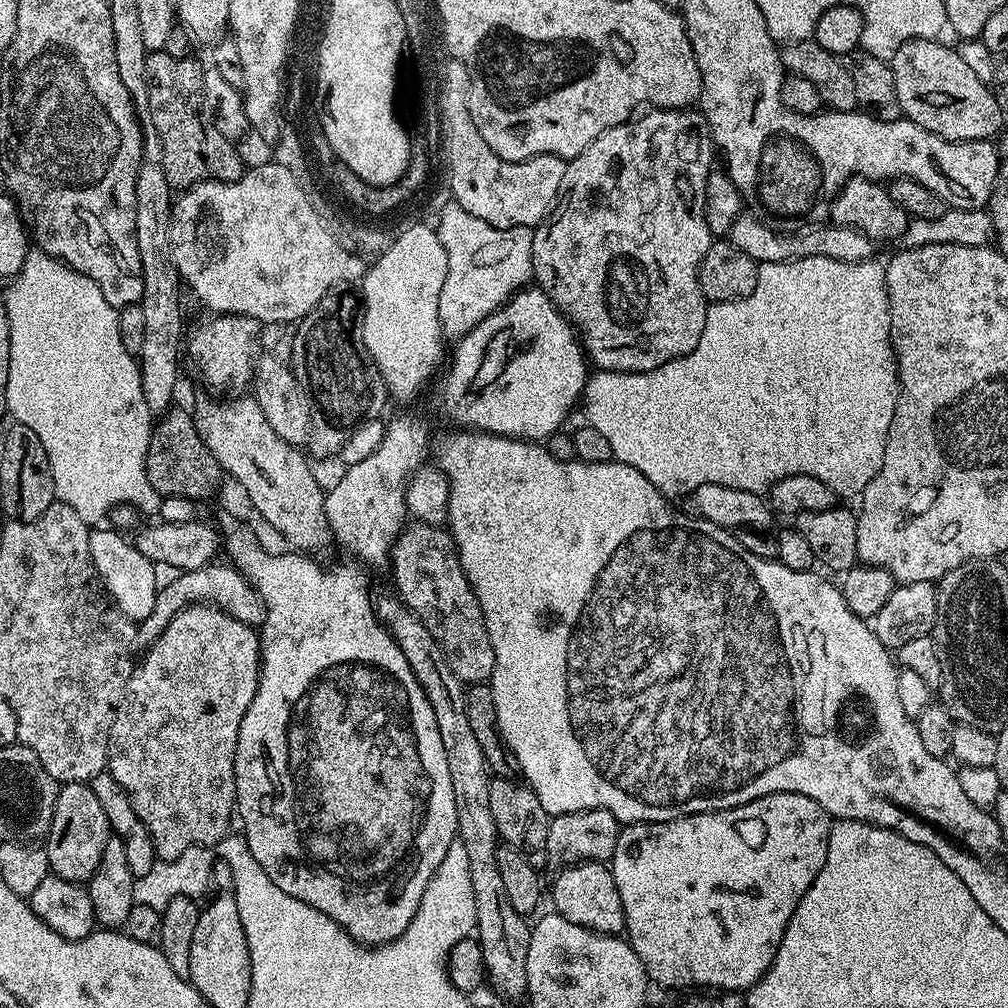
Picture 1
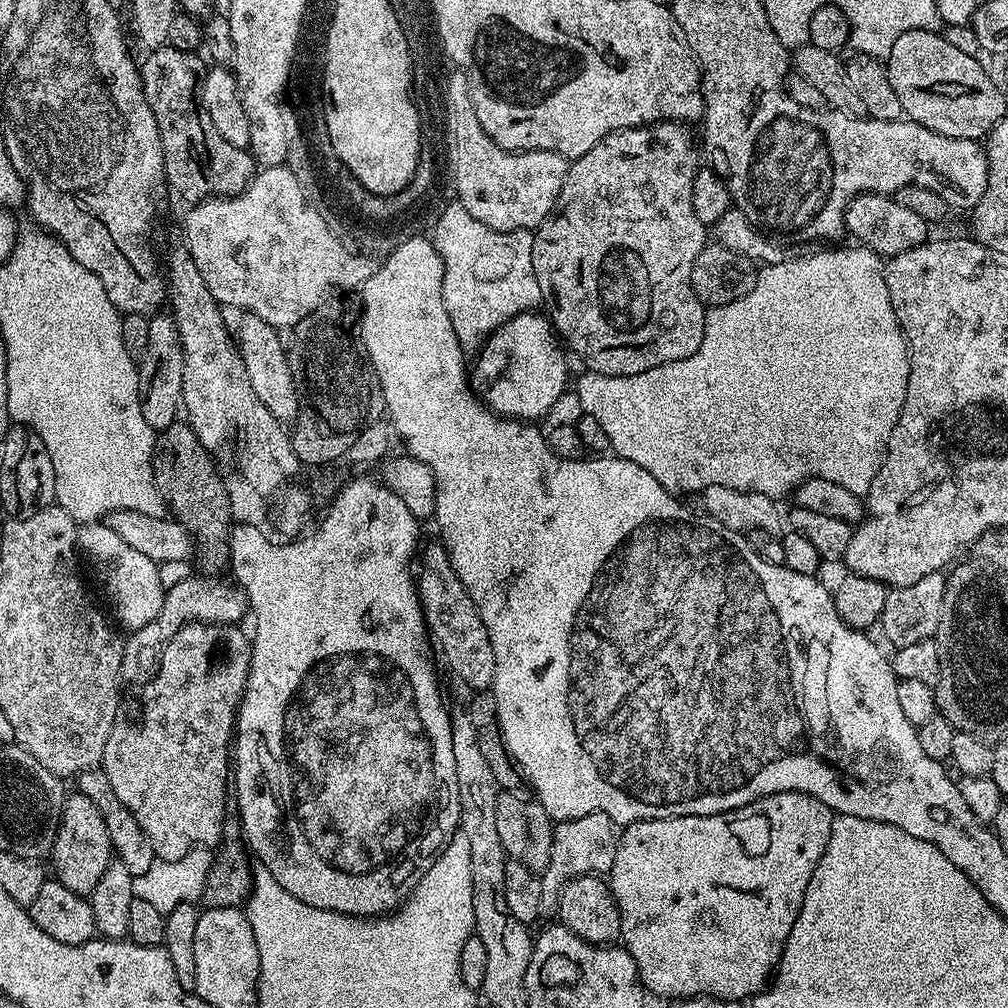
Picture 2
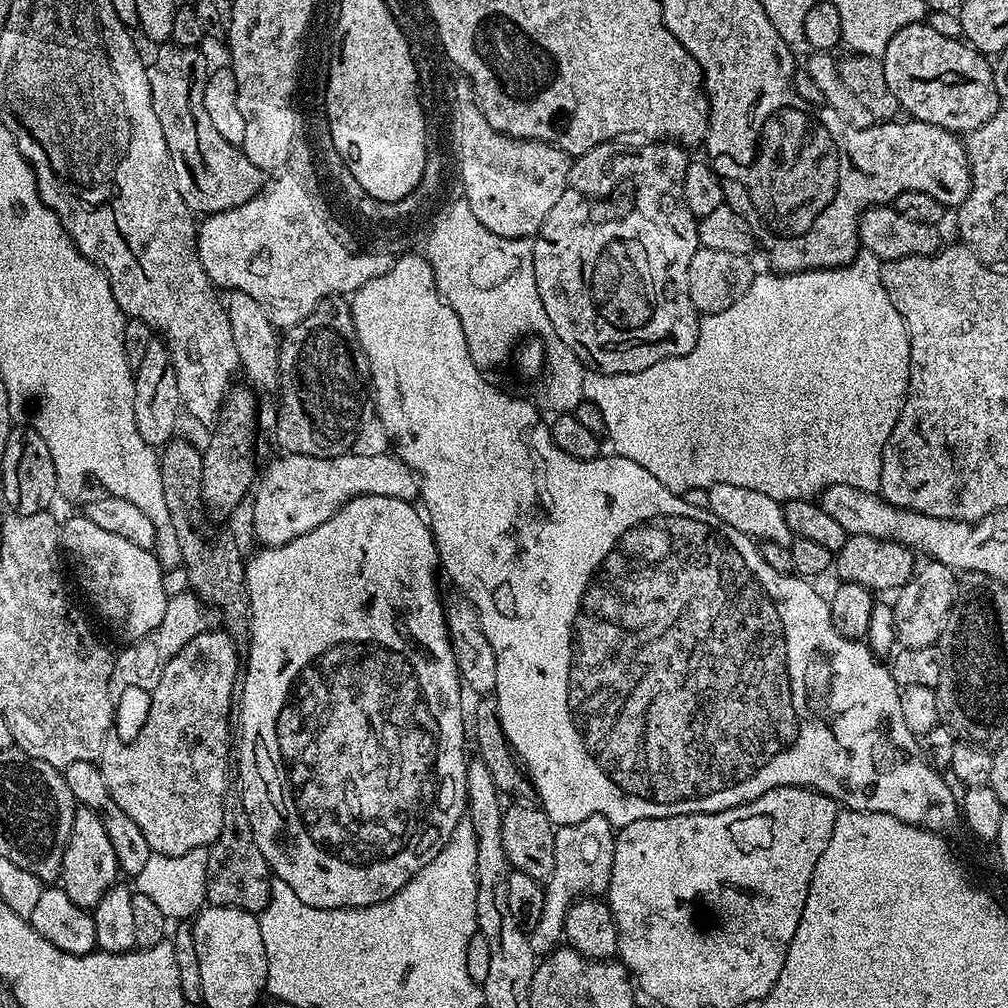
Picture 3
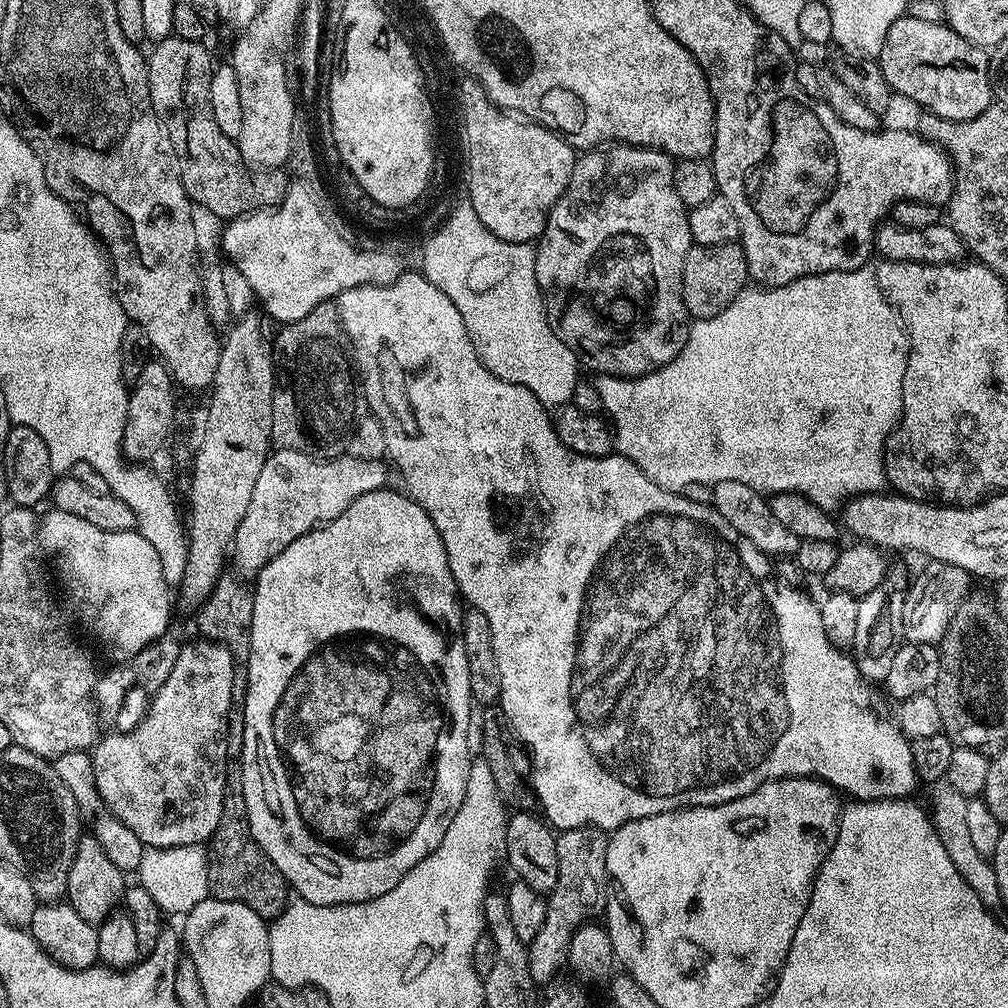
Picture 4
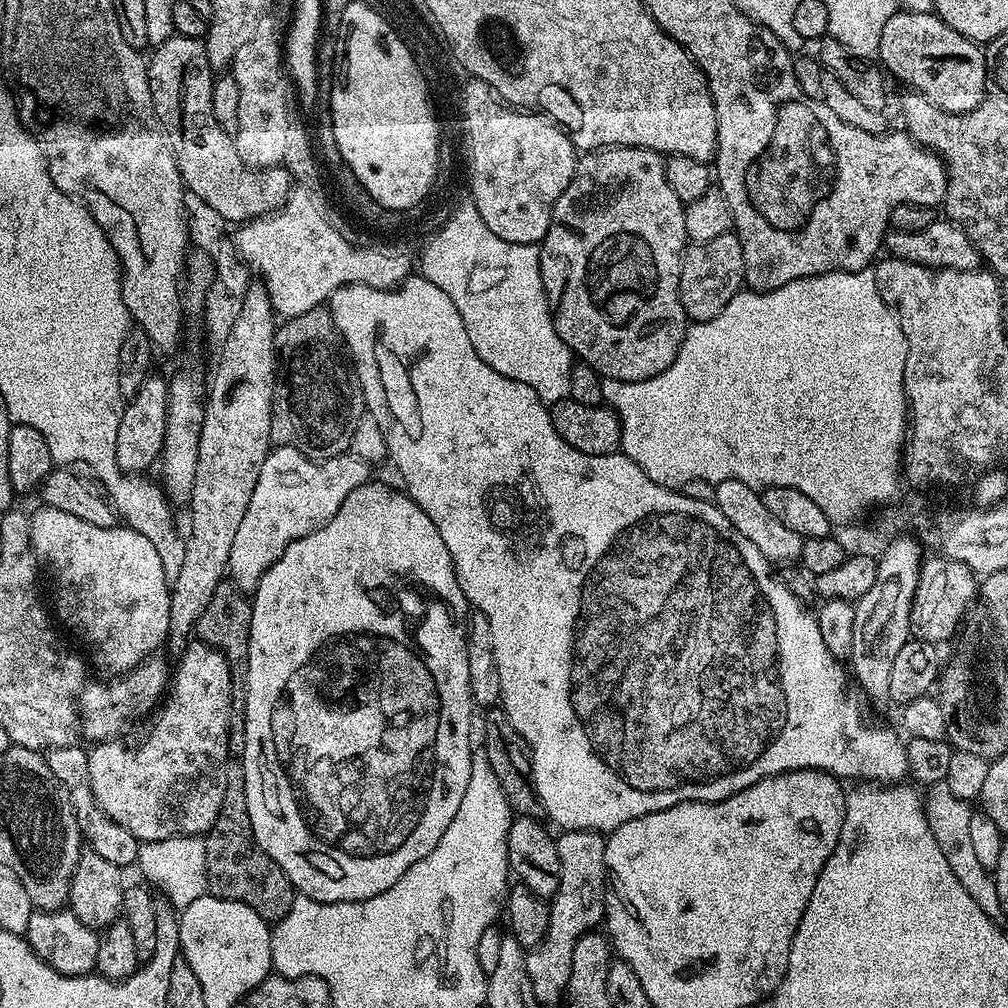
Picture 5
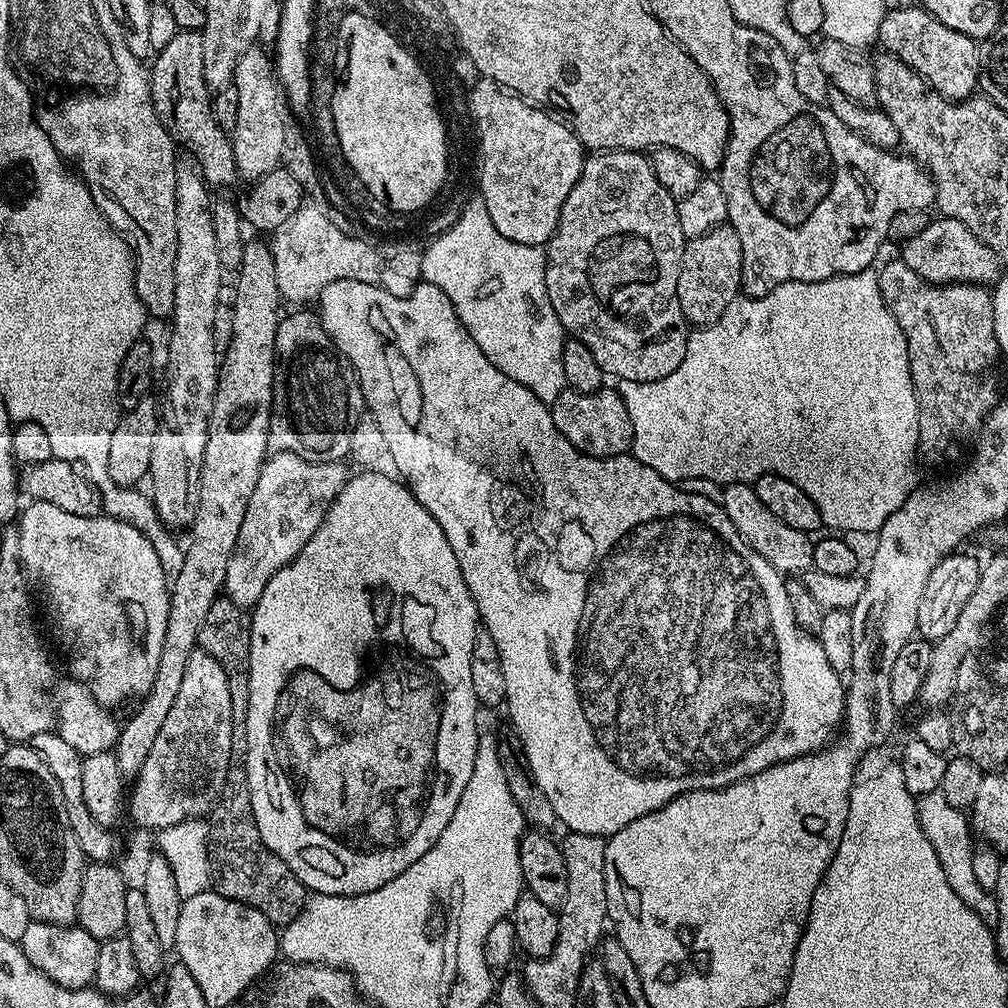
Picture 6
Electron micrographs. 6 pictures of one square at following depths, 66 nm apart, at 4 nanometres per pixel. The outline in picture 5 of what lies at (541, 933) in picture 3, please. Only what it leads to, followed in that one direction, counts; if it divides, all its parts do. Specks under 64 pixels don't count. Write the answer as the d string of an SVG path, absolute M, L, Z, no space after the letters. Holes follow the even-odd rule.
M564 830L556 836L560 881L556 895L550 900L550 922L542 942L526 952L526 974L530 974L530 986L534 986L534 994L541 1005L548 1006L562 1000L570 982L570 958L574 958L574 945L582 934L599 929L605 919L610 881L604 842L601 833L591 830Z

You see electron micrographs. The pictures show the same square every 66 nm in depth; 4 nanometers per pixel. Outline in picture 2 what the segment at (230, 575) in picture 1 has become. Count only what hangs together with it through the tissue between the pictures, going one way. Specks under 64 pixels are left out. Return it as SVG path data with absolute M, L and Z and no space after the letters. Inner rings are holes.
M184 576L167 585L162 602L162 610L158 610L158 618L146 622L146 626L131 629L127 633L124 649L122 650L122 677L125 681L133 680L137 686L143 686L152 679L156 667L160 665L162 646L178 634L190 623L197 624L230 624L241 623L243 616L249 615L248 600L244 591L235 583L227 584L224 578L215 576Z

